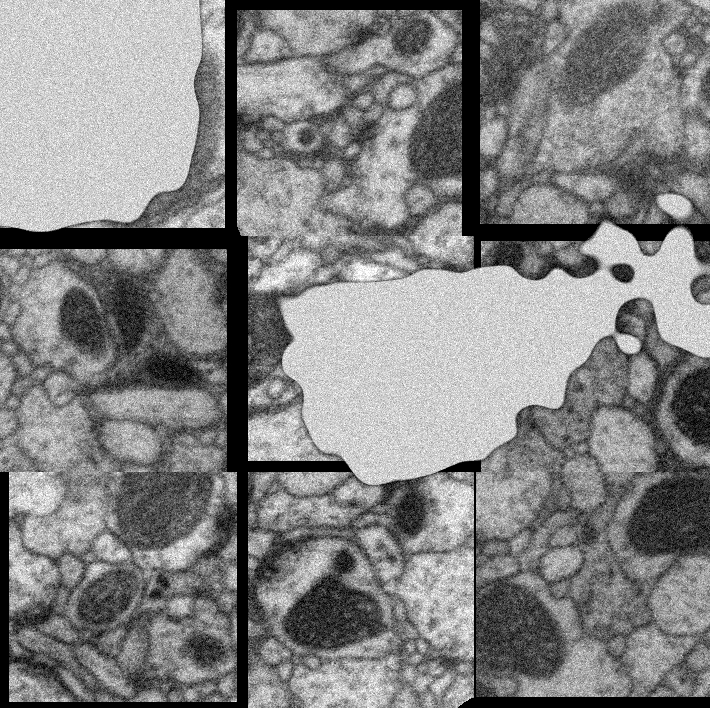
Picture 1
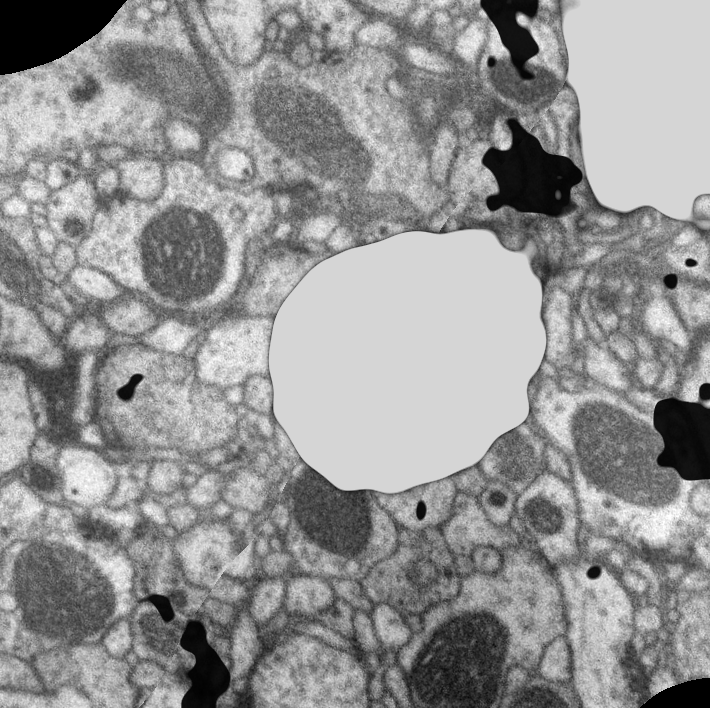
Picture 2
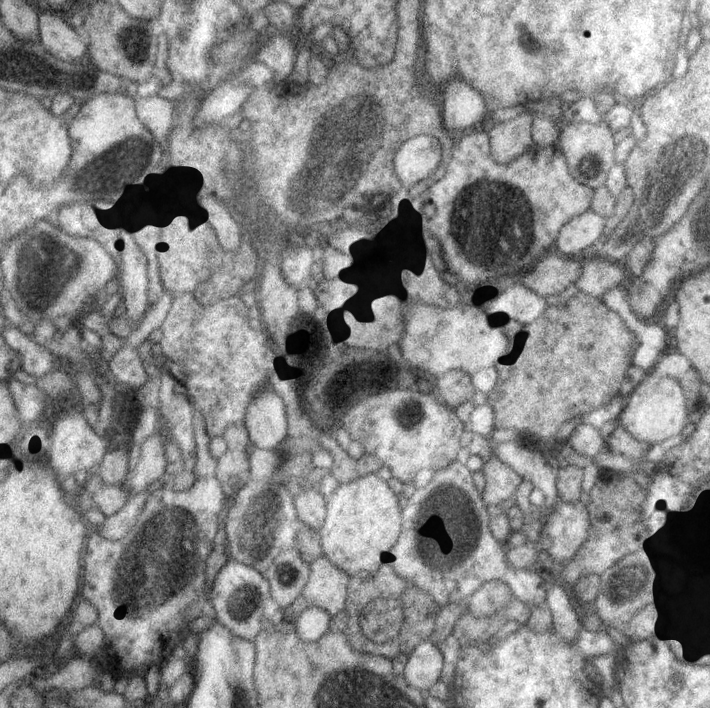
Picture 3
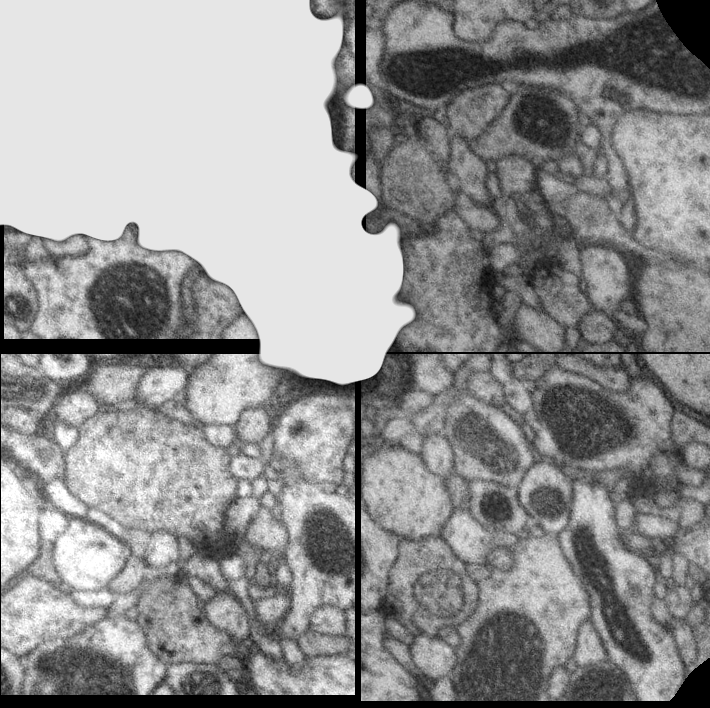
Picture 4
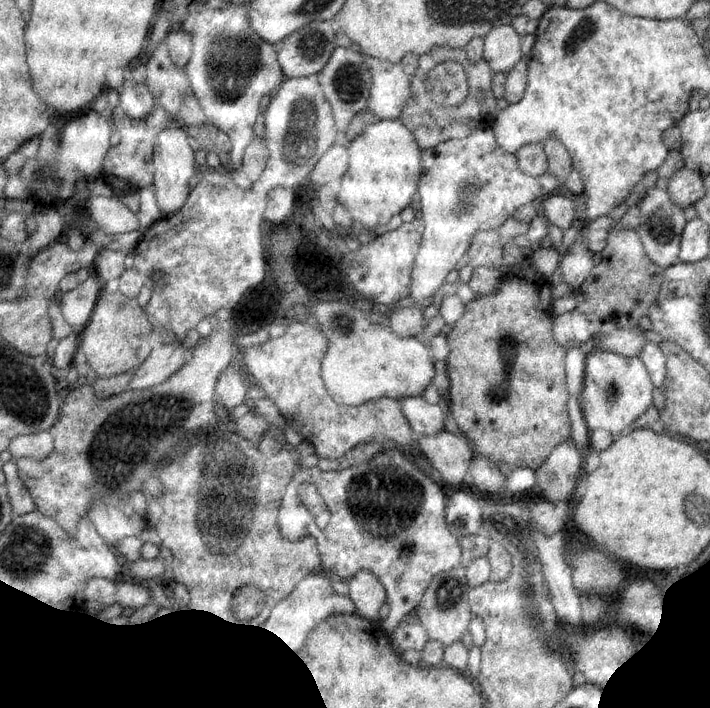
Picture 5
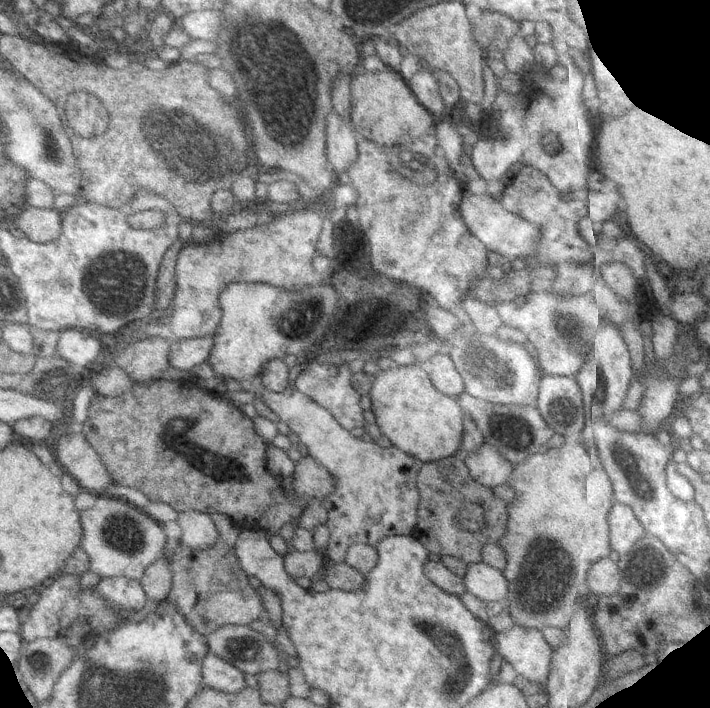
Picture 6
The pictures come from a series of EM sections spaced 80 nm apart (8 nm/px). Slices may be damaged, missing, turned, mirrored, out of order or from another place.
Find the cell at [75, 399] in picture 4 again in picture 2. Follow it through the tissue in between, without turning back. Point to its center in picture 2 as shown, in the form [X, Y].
[88, 332]

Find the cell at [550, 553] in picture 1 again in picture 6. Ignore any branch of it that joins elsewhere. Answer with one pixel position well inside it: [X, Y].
[488, 584]

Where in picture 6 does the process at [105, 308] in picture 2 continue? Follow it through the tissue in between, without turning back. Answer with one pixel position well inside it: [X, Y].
[144, 360]

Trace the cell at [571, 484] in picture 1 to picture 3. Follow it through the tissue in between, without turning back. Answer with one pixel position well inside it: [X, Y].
[490, 599]

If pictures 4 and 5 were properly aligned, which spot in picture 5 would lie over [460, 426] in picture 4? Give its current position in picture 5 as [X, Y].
[296, 158]

